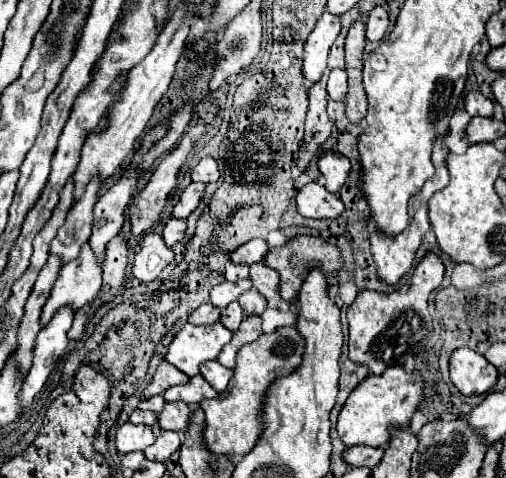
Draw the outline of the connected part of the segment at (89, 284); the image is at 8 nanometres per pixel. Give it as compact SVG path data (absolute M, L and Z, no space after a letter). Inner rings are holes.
M87 241L83 243L79 259L65 263L63 269L59 271L59 279L55 281L51 297L43 307L41 327L49 323L49 319L59 307L71 305L77 311L85 303L89 303L99 293L101 281L103 281L103 257L95 257Z

